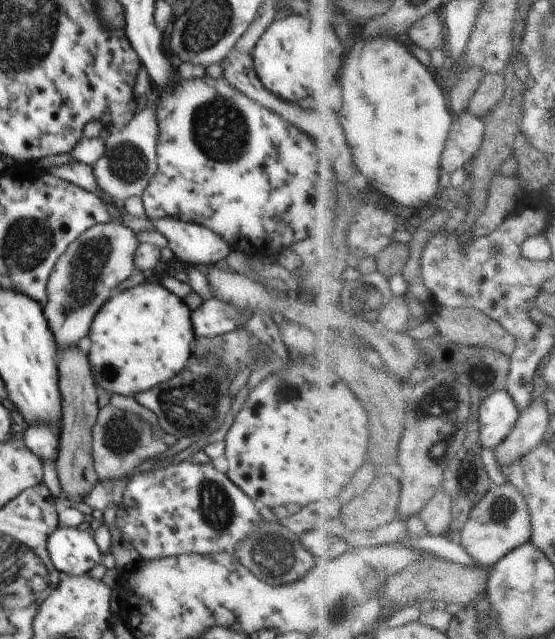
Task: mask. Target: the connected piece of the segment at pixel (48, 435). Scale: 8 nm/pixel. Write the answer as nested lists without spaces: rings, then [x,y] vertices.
[[[34,423],[28,427],[24,434],[26,446],[41,461],[53,460],[56,462],[61,437],[60,425],[51,427],[46,423],[42,423],[41,425]]]

